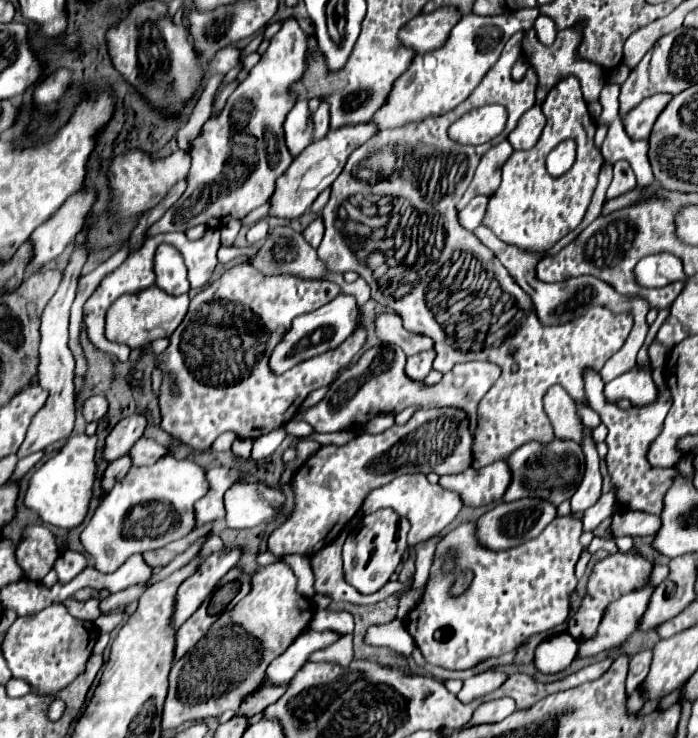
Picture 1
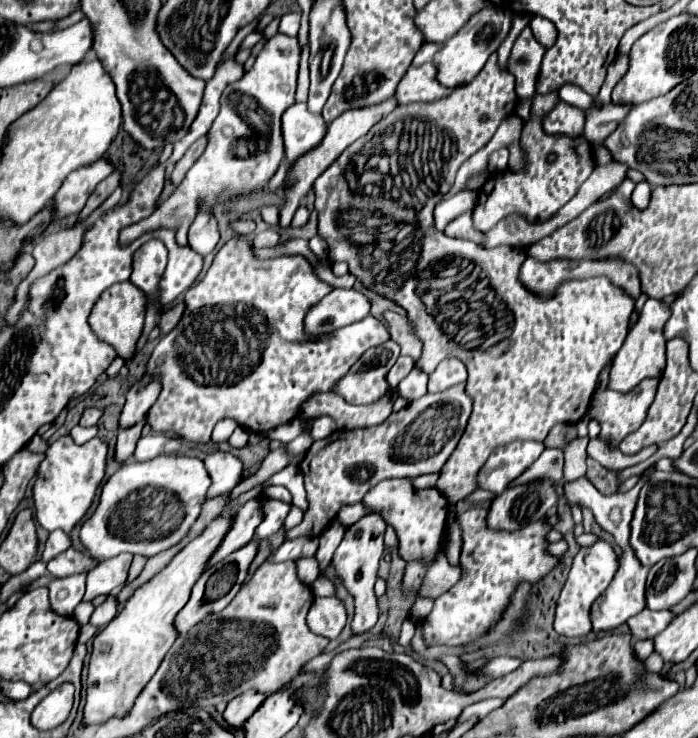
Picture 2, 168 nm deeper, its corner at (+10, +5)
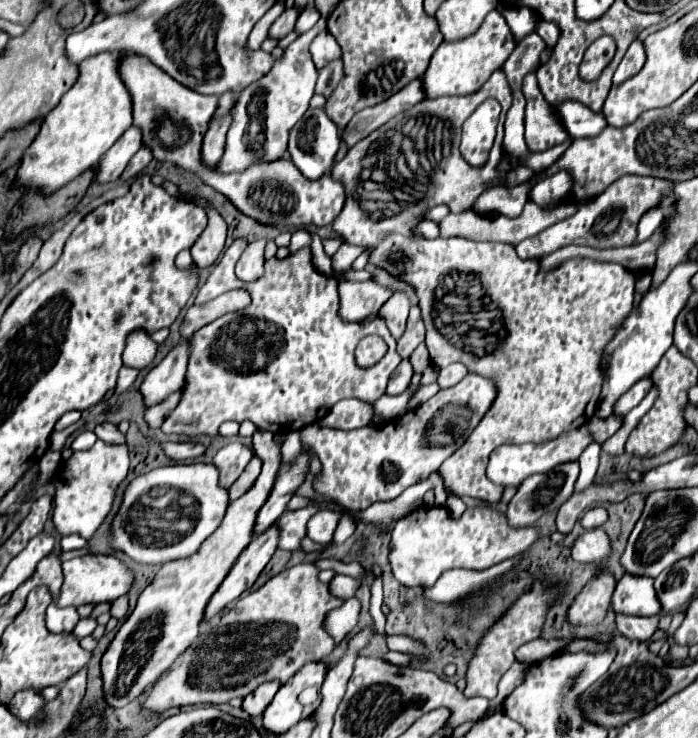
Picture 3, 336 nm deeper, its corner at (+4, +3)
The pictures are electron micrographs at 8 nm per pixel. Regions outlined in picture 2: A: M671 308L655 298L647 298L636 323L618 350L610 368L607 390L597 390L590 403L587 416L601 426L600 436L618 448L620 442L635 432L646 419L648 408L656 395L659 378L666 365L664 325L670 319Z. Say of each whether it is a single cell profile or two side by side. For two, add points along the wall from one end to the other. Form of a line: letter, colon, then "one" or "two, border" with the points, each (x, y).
A: two, border (658, 379), (642, 379), (629, 391), (618, 392), (608, 389)

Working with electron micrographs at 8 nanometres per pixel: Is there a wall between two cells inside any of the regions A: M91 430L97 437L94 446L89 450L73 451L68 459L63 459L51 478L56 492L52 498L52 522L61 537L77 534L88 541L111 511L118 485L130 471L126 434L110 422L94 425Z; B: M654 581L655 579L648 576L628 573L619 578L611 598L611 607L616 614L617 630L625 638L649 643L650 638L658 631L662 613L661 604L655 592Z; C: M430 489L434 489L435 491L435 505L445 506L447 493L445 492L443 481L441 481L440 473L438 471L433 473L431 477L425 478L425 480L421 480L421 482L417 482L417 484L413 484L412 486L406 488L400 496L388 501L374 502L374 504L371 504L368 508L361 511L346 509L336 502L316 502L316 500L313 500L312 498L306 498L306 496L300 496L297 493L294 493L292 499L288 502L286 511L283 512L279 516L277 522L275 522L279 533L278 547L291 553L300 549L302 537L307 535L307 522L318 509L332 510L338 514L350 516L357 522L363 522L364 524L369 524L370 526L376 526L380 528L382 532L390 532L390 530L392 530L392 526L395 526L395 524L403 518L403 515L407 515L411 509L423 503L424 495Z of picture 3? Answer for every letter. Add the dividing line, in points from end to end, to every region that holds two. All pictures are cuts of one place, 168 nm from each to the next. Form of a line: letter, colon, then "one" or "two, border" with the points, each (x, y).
A: two, border (97, 439), (111, 443), (124, 445)
B: two, border (661, 614), (656, 613), (645, 616), (616, 615)
C: two, border (319, 508), (314, 504), (309, 504), (294, 509), (287, 509)

